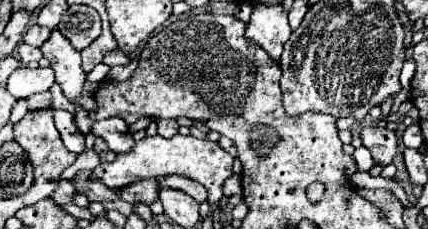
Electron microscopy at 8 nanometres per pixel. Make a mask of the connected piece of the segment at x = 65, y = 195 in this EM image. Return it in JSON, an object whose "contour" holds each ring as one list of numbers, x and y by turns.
{"contour":[[63,179,61,183,59,183,59,187,51,193,51,197,53,197,53,201,57,203,57,205,69,205,69,203,73,203,73,197,75,197,75,185,73,185,73,181,71,179]]}

